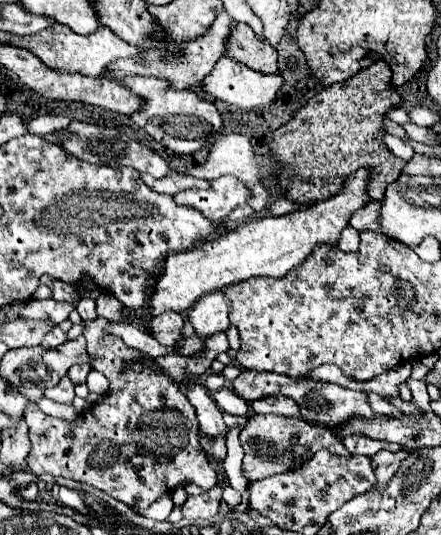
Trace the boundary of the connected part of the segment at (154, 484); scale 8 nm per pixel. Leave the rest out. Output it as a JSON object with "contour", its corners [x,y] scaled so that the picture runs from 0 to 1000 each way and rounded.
{"contour":[[[222,593],[195,604],[186,622],[200,637],[200,664],[213,671],[209,686],[249,712],[236,746],[181,772],[163,791],[141,779],[104,776],[82,753],[54,764],[73,824],[73,839],[59,854],[63,880],[77,888],[113,884],[204,903],[308,951],[340,948],[363,925],[390,921],[408,907],[444,903],[463,918],[481,914],[494,888],[476,873],[449,824],[449,783],[413,723],[349,679],[317,693],[290,690],[290,675],[349,671],[245,622],[245,607],[254,607],[245,596]]]}

